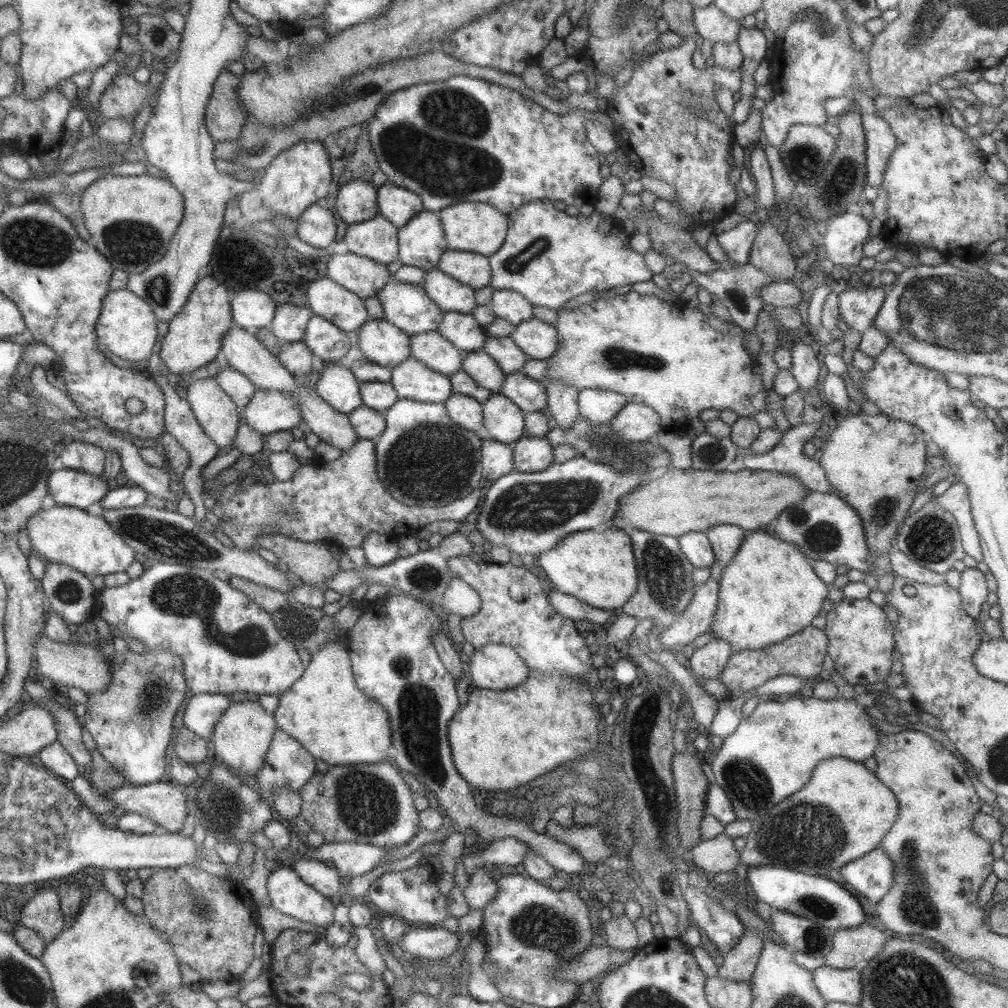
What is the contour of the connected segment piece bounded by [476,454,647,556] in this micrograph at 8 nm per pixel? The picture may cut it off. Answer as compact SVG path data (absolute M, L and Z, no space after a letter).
M577 454L565 462L554 462L545 470L519 472L513 469L497 480L487 483L487 492L476 519L476 530L493 546L505 546L519 556L523 554L540 555L553 548L566 534L594 529L597 524L611 520L618 505L618 498L632 491L642 483L638 476L645 471L646 465L638 465L628 473L616 472L609 464L593 462Z

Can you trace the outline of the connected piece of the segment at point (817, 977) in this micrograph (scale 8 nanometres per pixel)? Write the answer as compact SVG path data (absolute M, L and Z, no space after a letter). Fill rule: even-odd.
M825 964L812 971L812 981L823 1000L857 1005L861 996L859 965L833 968Z

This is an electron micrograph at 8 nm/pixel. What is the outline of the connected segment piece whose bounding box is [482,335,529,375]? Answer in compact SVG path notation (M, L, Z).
M488 336L483 343L482 349L497 363L503 374L520 372L529 358L507 336Z

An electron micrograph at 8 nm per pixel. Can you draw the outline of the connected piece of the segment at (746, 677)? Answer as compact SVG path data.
M812 625L806 626L798 633L789 635L777 644L769 644L763 649L735 651L727 660L718 681L725 686L729 692L729 698L733 700L740 694L752 694L755 688L762 686L769 678L775 676L790 675L797 676L803 680L803 696L811 696L813 682L817 674L822 672L822 663L827 652L827 636L821 629Z

